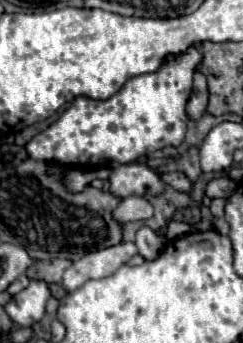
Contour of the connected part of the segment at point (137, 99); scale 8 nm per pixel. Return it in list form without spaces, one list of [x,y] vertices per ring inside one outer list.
[[[191,46],[179,56],[165,56],[157,72],[129,78],[123,88],[107,100],[77,96],[49,128],[27,142],[25,150],[29,158],[53,162],[63,168],[77,164],[107,166],[129,164],[165,146],[179,148],[187,132],[185,106],[191,98],[191,80],[201,60],[203,54],[199,46]]]

